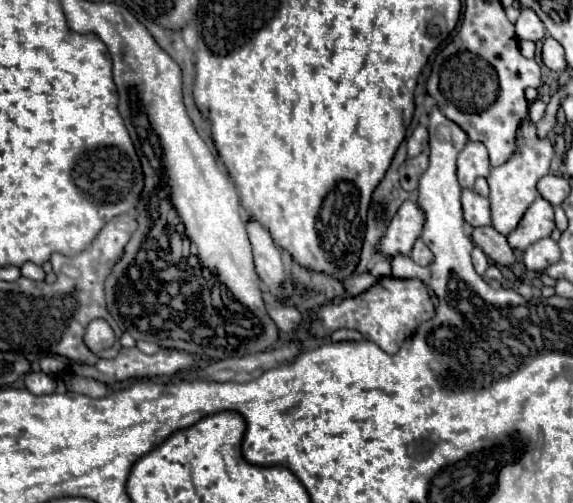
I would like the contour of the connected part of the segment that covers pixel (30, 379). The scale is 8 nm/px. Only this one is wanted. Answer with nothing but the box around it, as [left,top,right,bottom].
[25,372,55,394]

